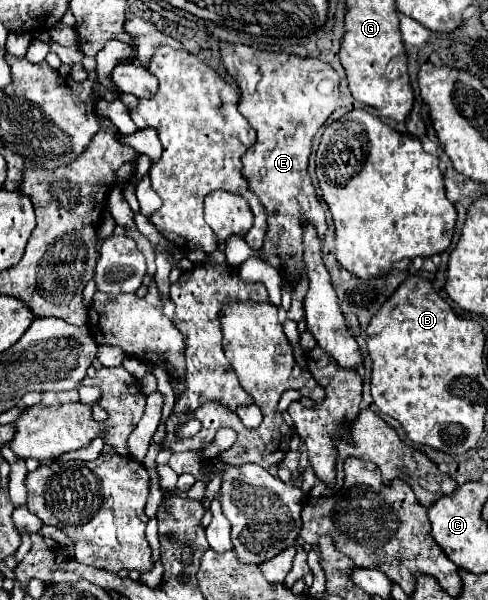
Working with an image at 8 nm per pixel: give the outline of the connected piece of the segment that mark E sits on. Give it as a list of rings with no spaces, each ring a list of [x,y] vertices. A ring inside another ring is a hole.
[[[221,44],[221,60],[241,88],[239,112],[257,132],[257,142],[245,152],[241,162],[249,190],[267,210],[267,236],[259,256],[279,270],[283,280],[293,286],[293,302],[287,318],[301,322],[305,316],[303,300],[309,290],[301,244],[303,220],[317,228],[319,238],[325,238],[327,232],[325,212],[315,196],[311,178],[307,176],[307,160],[313,136],[337,108],[339,76],[329,64],[317,58],[259,52],[241,44]]]

